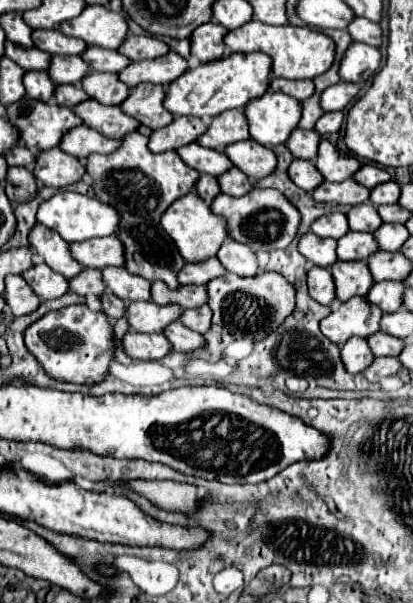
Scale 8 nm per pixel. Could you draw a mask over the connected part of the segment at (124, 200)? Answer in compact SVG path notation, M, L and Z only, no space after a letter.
M137 131L127 133L121 139L121 149L117 149L117 153L91 153L85 167L93 181L91 187L95 189L97 199L117 207L119 213L137 213L137 217L141 217L141 213L159 217L175 199L189 193L199 177L197 171L185 167L175 151L151 153L147 149L147 137L139 135Z

